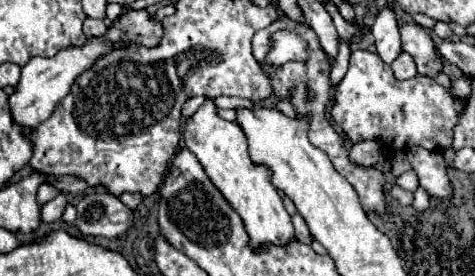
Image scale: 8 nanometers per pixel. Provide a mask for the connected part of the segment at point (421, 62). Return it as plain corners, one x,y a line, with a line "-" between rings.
402,23
400,37
402,37
402,51
406,51
414,57
420,75
434,77
442,69
442,63
434,49
434,43
420,25

